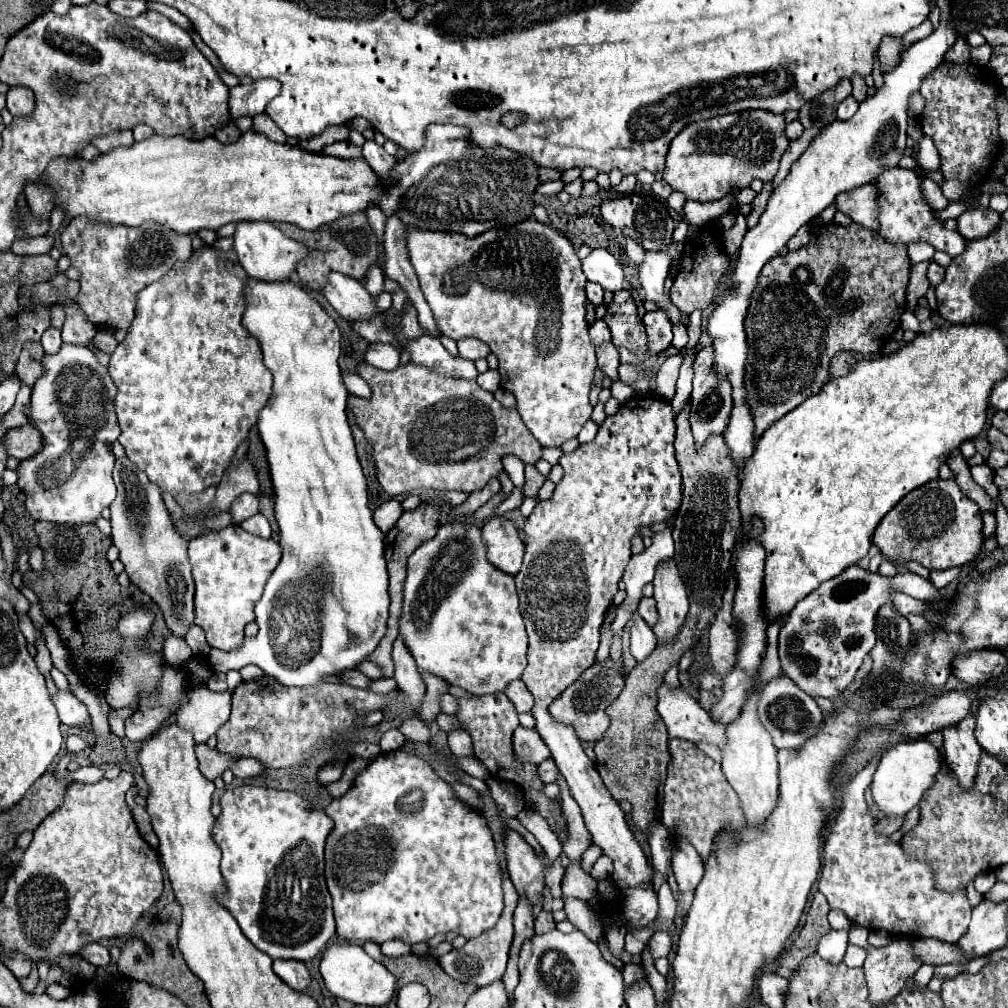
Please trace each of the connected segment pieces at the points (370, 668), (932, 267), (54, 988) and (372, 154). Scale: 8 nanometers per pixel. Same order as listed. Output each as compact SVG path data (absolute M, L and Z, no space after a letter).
M363 661L363 665L359 665L359 671L365 673L371 679L381 679L383 677L383 669L379 665L375 665L373 661Z
M931 261L931 263L929 263L929 271L927 271L927 279L931 281L931 285L933 285L933 287L939 285L939 283L943 281L943 277L945 277L945 267L941 267L939 263Z
M53 983L51 987L47 987L47 995L55 997L55 999L67 999L69 995L73 995L73 989L71 987L63 987L59 983Z
M365 141L363 145L363 157L367 159L367 163L373 167L373 171L383 179L387 181L389 175L391 175L391 169L395 165L395 157L387 155L385 149L381 145L377 145L375 141Z

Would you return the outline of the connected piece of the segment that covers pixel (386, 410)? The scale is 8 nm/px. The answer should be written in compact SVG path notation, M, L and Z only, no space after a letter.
M359 363L357 373L369 383L373 397L349 397L349 409L355 413L357 425L363 429L367 441L373 445L373 459L377 465L377 481L391 495L407 495L423 489L473 493L487 485L491 477L503 469L503 455L515 455L523 463L537 463L543 447L523 425L517 409L505 409L493 393L481 389L477 381L445 377L417 363L399 365L393 371L381 371L369 363Z

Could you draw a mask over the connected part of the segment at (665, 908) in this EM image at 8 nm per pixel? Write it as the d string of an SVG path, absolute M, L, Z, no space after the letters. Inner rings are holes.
M663 883L657 893L659 893L659 919L663 919L663 925L659 929L663 931L663 929L669 929L673 925L673 915L675 915L677 901L675 901L667 883Z

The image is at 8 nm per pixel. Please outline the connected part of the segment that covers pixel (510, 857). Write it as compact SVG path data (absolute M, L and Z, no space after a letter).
M507 829L503 843L507 871L517 893L525 895L533 905L541 903L541 891L545 887L541 859L537 859L533 847L517 831Z

